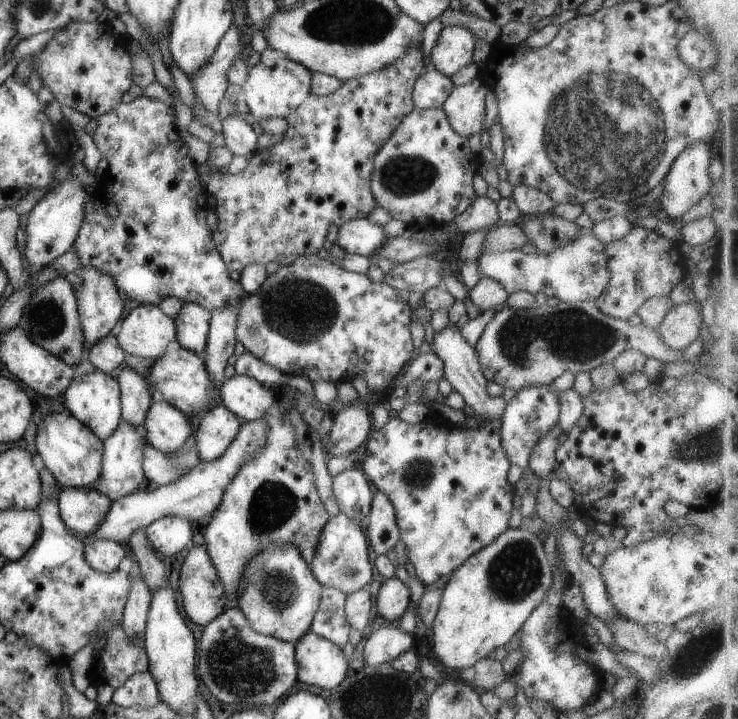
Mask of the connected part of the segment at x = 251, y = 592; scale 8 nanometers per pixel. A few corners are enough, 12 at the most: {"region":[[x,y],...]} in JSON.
{"region":[[298,548],[246,564],[238,607],[256,632],[296,644],[322,585]]}

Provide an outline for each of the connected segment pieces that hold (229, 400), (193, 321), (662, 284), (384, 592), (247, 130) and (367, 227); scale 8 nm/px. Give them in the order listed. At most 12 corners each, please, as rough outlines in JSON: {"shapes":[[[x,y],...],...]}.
{"shapes":[[[235,375],[220,386],[223,406],[242,422],[263,418],[276,396]],[[186,303],[175,318],[176,343],[202,355],[212,314]],[[634,226],[605,245],[610,280],[594,300],[635,320],[683,276],[674,242]],[[396,576],[378,591],[378,616],[393,623],[412,604]],[[238,116],[219,122],[226,145],[233,155],[250,156],[258,136]],[[368,217],[340,226],[335,244],[372,256],[393,239]]]}

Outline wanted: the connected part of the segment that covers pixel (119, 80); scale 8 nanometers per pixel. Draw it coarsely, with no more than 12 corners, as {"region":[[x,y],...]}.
{"region":[[70,22],[34,56],[60,106],[90,119],[133,85],[128,34]]}

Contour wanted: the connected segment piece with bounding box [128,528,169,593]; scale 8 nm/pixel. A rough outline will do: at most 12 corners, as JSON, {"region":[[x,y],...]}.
{"region":[[146,528],[134,530],[128,544],[154,593],[169,583]]}

